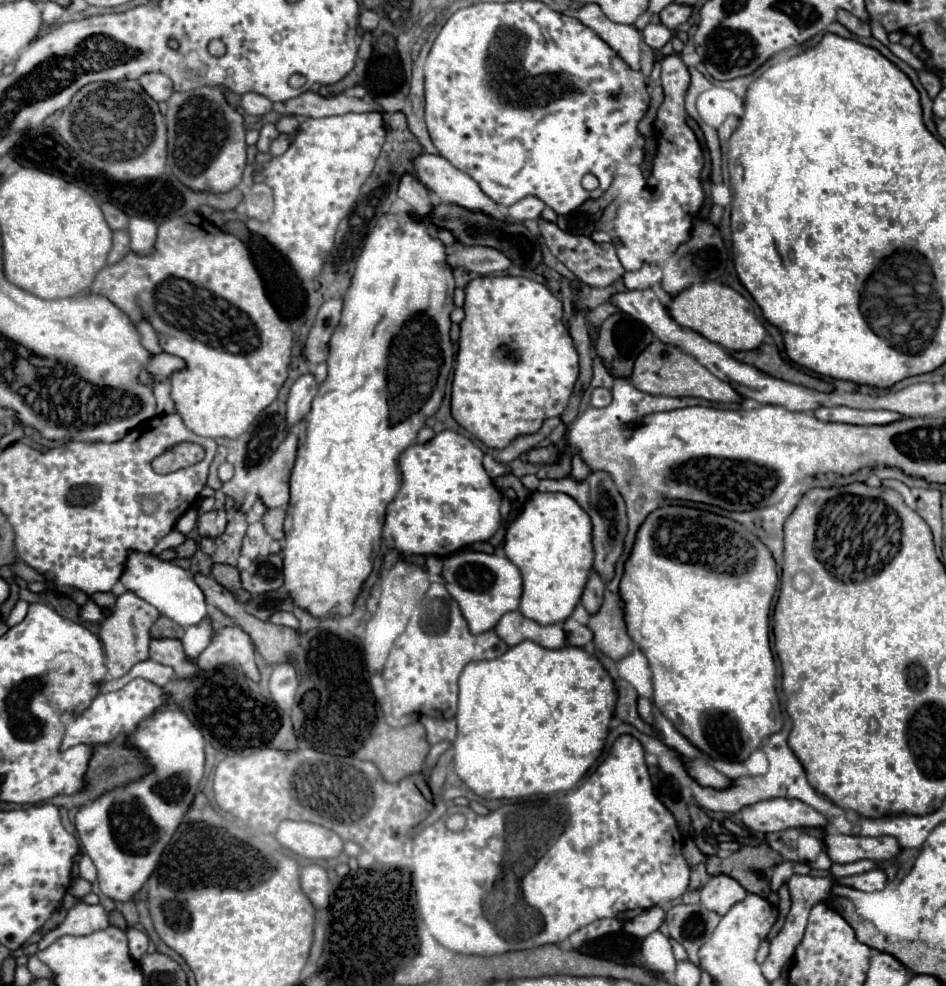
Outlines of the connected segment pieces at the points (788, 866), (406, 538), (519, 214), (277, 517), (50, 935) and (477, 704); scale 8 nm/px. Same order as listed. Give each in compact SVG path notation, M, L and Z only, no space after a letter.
M782 862L772 870L772 878L770 878L770 888L776 892L780 888L782 882L786 882L794 872L798 872L798 864L796 862Z
M442 430L426 444L412 444L400 456L402 488L388 504L384 542L400 556L450 556L472 544L490 540L500 524L500 492L482 468L482 450L454 430Z
M524 196L524 198L520 198L518 202L514 202L508 208L508 216L514 222L524 222L528 218L538 218L542 214L544 206L546 204L540 198L536 198L536 196Z
M274 508L274 510L266 510L266 514L262 516L262 524L266 528L266 532L280 540L284 536L284 530L282 530L282 522L284 522L284 516L286 516L286 510L284 508Z
M80 902L68 910L68 916L64 918L64 922L60 922L54 930L50 930L42 936L42 940L38 942L38 948L42 950L42 948L50 946L60 936L86 936L86 934L104 930L104 928L108 928L106 910L100 904L92 906L92 904Z
M530 640L508 648L494 660L470 662L462 670L458 686L458 738L452 744L454 770L482 798L522 798L574 788L598 760L618 700L610 674L594 654L570 644L550 650Z

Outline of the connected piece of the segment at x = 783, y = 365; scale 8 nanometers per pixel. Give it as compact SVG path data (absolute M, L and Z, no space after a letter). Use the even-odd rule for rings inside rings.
M762 344L756 350L748 350L748 352L734 352L734 358L738 358L744 364L756 366L760 372L768 374L768 376L776 376L780 380L792 380L794 384L804 384L806 388L816 388L820 392L830 392L834 390L832 384L820 380L818 376L806 374L794 366L790 366L786 360L782 360L780 352L776 346L772 344Z

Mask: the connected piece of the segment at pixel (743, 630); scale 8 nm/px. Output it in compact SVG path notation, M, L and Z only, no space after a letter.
M668 504L662 508L656 508L646 516L646 520L640 524L632 552L624 564L624 576L620 580L618 592L620 600L624 600L624 620L628 620L628 636L632 636L634 644L644 652L648 658L650 670L652 670L652 684L654 684L654 704L658 710L676 726L676 730L686 736L698 750L704 754L718 758L718 760L728 760L728 762L742 762L746 760L770 734L778 732L782 728L782 712L780 712L780 702L776 696L776 666L774 666L774 656L770 650L770 604L776 592L778 584L778 570L776 562L770 554L770 550L762 544L762 540L752 534L748 528L742 524L712 514L712 512L702 512L698 508L686 508L686 506L676 506Z

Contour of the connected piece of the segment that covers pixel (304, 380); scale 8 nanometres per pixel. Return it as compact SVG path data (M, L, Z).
M304 374L292 384L290 396L288 396L288 414L286 414L288 426L294 426L308 414L312 398L316 396L316 390L318 386L312 374Z

